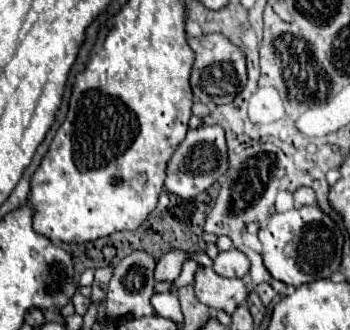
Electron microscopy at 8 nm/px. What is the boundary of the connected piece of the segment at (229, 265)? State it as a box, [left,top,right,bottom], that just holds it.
[213,249,249,279]

